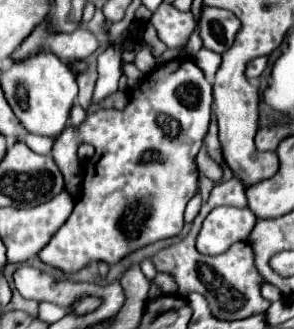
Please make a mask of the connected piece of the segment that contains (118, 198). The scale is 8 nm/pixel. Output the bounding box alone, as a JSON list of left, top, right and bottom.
[39,59,211,275]

